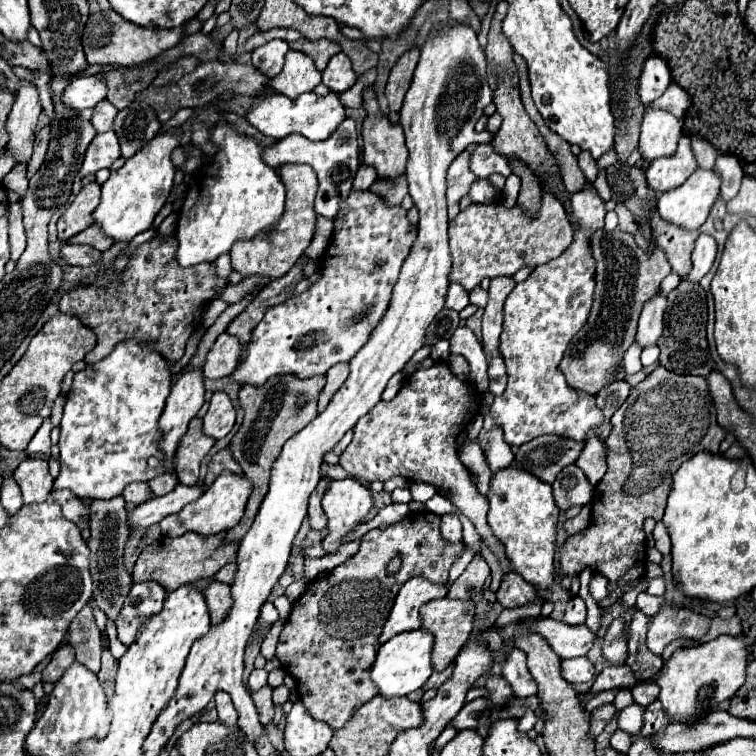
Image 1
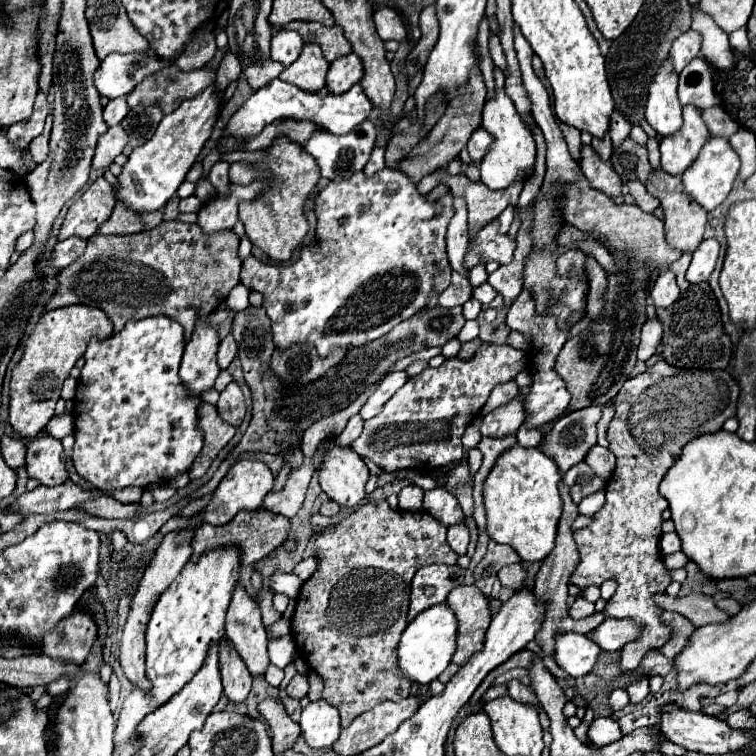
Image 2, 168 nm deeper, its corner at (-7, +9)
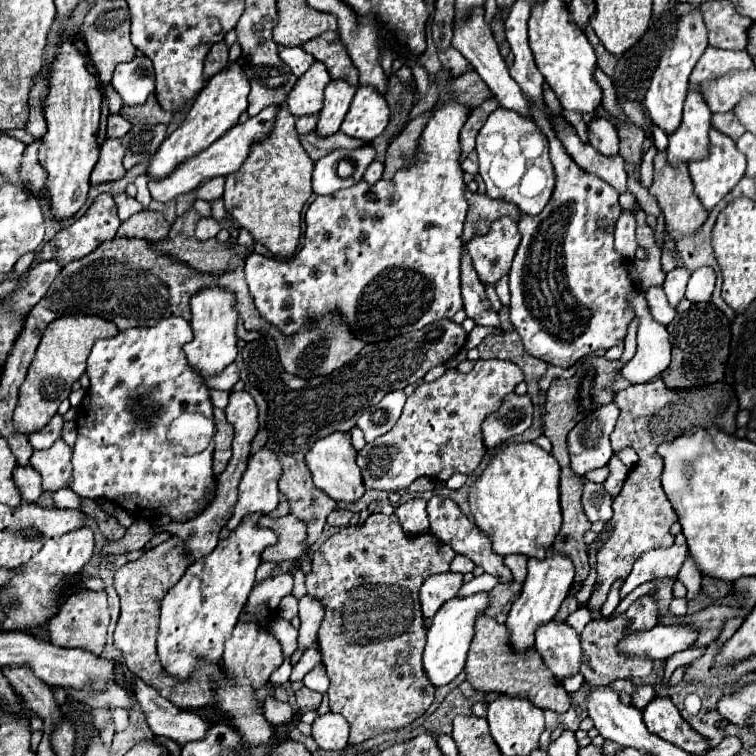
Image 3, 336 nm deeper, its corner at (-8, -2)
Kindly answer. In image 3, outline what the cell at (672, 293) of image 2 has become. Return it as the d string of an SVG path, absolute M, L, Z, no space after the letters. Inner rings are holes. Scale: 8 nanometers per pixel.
M674 268L672 272L666 274L666 282L664 282L664 292L670 300L670 306L676 306L682 298L684 298L684 292L686 292L686 284L690 280L690 270L686 268Z

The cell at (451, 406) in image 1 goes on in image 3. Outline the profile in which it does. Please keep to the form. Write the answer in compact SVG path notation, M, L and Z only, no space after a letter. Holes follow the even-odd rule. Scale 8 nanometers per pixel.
M478 360L472 368L472 372L462 374L456 368L450 368L442 378L434 382L422 382L416 392L408 398L404 412L396 426L376 438L372 444L366 444L358 456L356 462L362 470L364 486L370 490L386 490L386 492L398 492L406 490L416 478L428 476L446 482L452 474L472 474L478 464L482 462L486 454L486 444L482 438L482 422L488 414L492 414L496 408L500 408L502 398L510 392L514 392L516 384L522 382L522 370L516 364L502 362L502 360Z

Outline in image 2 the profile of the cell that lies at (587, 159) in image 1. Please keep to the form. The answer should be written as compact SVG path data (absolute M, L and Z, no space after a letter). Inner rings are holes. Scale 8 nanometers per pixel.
M605 137L605 139L593 139L591 147L595 149L595 153L603 159L603 161L609 161L611 157L611 139Z

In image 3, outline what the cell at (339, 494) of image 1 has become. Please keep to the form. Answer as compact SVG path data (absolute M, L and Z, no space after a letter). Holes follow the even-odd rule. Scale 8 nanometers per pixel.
M332 432L326 438L320 438L306 452L306 466L312 474L314 486L324 490L336 502L356 502L364 494L362 476L356 464L356 450L350 444L350 432Z

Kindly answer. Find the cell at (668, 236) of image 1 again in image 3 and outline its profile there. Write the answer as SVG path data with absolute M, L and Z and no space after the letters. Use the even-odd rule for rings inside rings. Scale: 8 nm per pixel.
M658 152L654 158L654 184L650 188L650 194L658 198L658 204L666 216L666 226L670 228L672 240L676 240L678 236L696 232L708 216L708 210L702 206L700 198L694 192L694 186L688 174L688 164L676 164L676 166L668 164L666 152Z

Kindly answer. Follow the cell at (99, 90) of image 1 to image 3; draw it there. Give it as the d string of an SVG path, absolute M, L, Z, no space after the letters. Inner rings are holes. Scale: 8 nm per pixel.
M136 56L134 60L120 64L114 72L112 86L122 96L124 104L136 106L144 104L148 94L154 92L154 68L146 56Z

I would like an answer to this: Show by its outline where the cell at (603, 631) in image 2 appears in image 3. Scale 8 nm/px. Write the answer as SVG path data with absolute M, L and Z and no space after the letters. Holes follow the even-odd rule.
M658 624L650 632L634 632L618 644L618 650L630 656L654 656L654 660L666 660L676 652L688 650L698 638L698 630L688 624L664 626Z

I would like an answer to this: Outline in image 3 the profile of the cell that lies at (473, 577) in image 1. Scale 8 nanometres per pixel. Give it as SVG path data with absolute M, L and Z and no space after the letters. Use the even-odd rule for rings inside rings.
M520 554L504 556L504 564L512 570L516 582L524 582L526 580L526 574L528 574L526 572L526 562L528 562L528 556L520 556Z

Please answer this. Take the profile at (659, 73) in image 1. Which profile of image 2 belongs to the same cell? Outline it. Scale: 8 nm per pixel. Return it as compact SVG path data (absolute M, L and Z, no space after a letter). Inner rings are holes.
M689 29L687 33L679 35L673 45L671 45L671 51L669 51L669 59L671 59L671 65L673 65L673 71L675 73L681 73L681 69L697 57L701 49L701 37L699 33L693 33L693 29Z

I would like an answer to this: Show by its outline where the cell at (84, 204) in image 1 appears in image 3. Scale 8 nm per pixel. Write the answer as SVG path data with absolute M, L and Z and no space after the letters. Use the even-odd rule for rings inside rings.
M100 194L88 208L88 212L78 218L74 224L70 224L68 228L62 228L52 240L44 242L40 254L36 256L38 262L46 262L46 260L56 260L60 266L66 266L72 260L80 260L86 254L90 254L94 248L98 248L102 242L112 240L118 232L120 226L120 218L116 214L116 204L114 198L110 194Z

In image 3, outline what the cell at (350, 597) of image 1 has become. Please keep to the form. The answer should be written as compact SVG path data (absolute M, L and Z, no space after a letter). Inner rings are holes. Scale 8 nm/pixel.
M370 514L364 526L342 528L312 554L312 572L306 576L306 588L308 596L326 606L326 616L318 632L318 646L330 678L330 710L342 714L350 724L348 744L362 744L382 732L410 726L434 702L436 688L422 668L426 626L418 590L426 576L450 570L454 556L456 552L432 534L406 536L394 514Z

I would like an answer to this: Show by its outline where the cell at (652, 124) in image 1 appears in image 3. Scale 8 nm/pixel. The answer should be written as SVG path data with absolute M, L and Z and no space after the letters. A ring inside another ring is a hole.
M692 8L688 14L680 16L676 34L662 50L660 62L652 74L648 92L644 96L646 108L652 116L652 122L656 126L660 126L666 134L672 134L682 120L682 106L684 106L684 98L686 98L688 78L690 78L690 72L694 70L694 64L704 54L706 46L708 46L708 30L706 30L706 24L702 20L702 12L700 12L700 8Z

